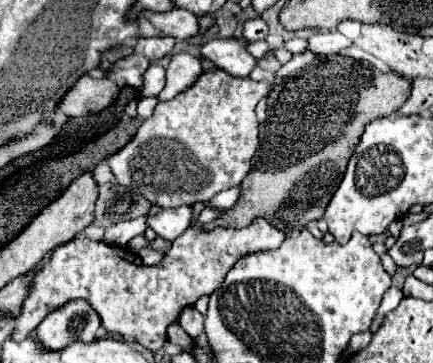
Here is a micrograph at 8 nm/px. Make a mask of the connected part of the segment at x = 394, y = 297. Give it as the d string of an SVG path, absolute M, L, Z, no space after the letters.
M391 286L391 288L387 290L387 294L383 294L383 300L381 300L379 310L377 310L377 314L375 314L375 322L371 324L371 332L375 332L375 330L381 326L381 322L385 320L385 316L387 316L391 310L397 308L397 304L401 302L401 298L403 298L403 292L401 292L399 288L395 288L395 286Z

